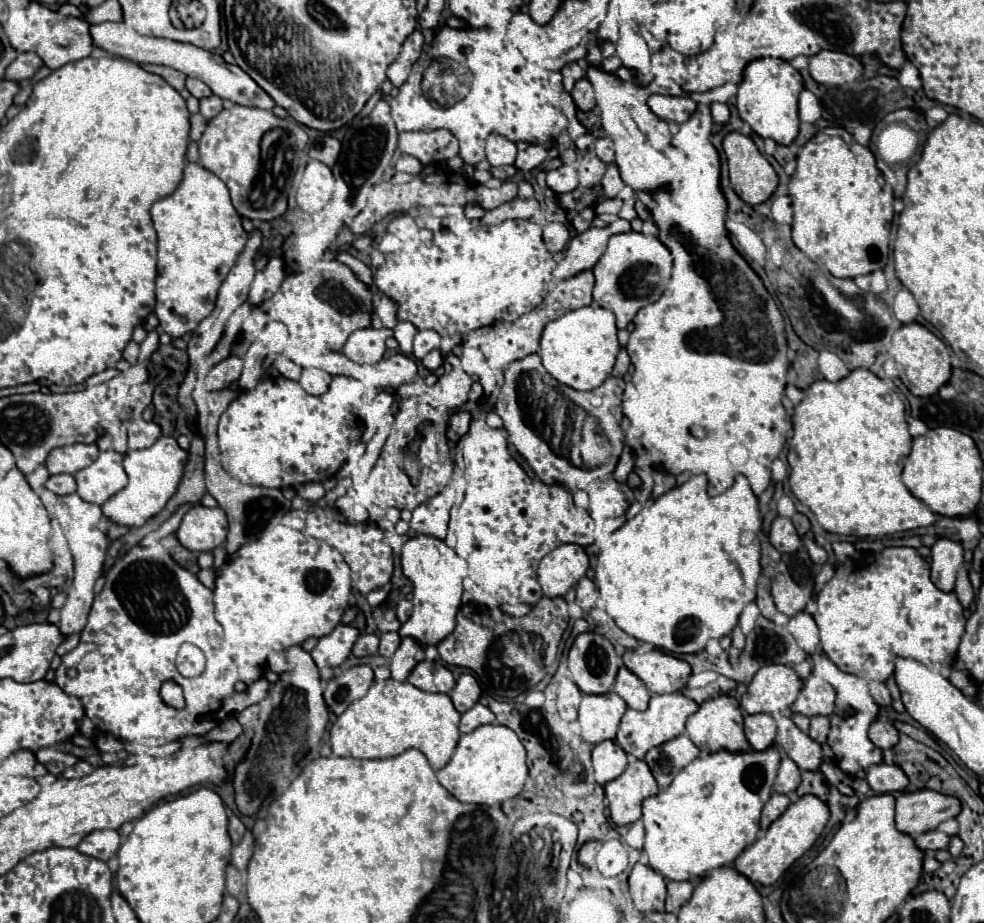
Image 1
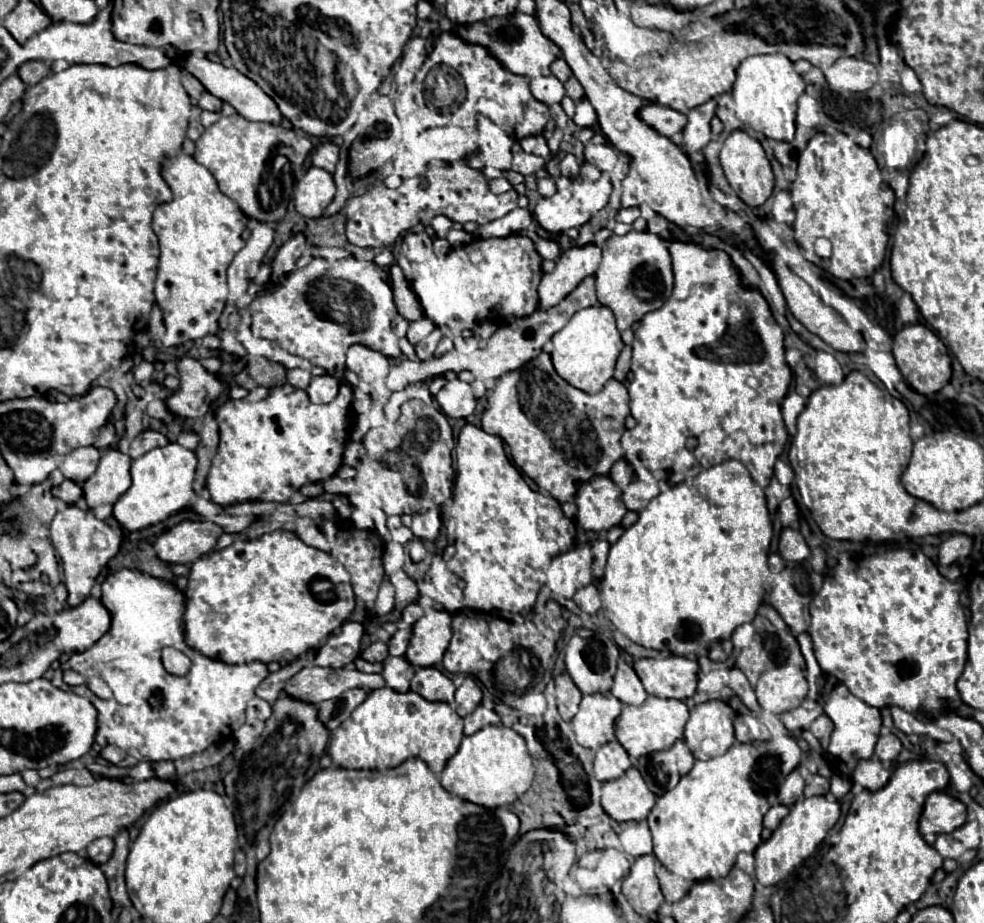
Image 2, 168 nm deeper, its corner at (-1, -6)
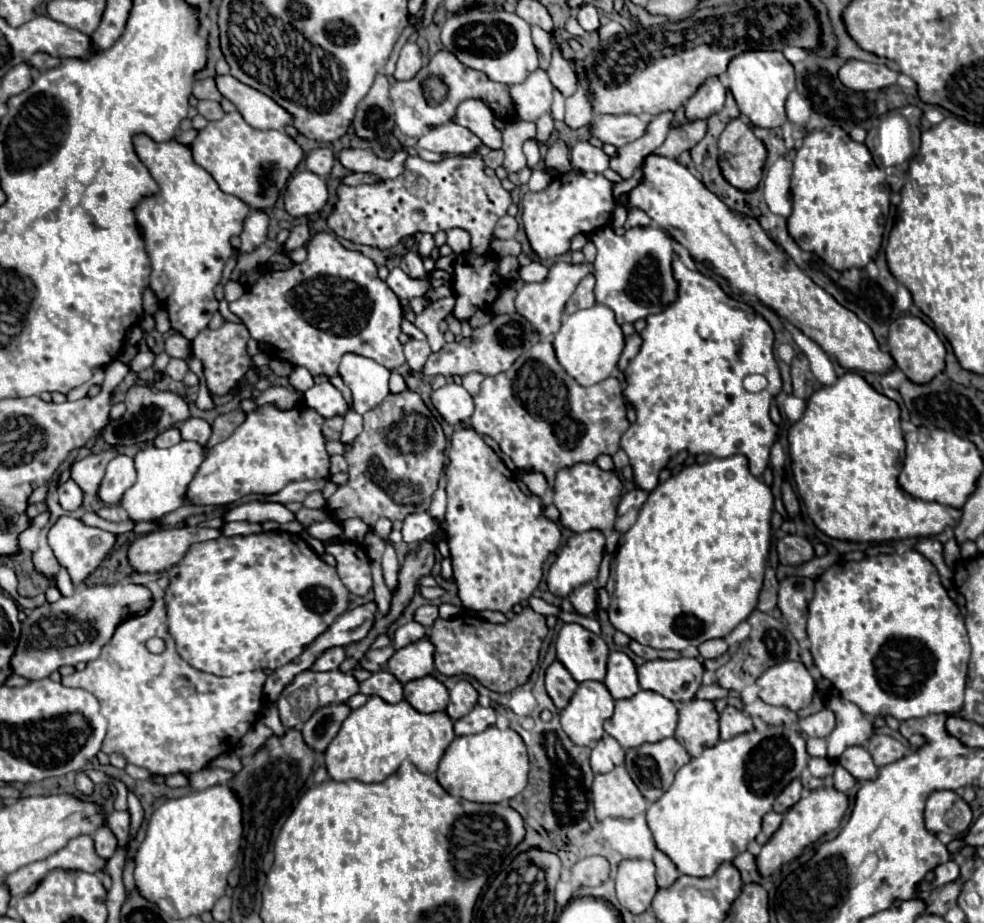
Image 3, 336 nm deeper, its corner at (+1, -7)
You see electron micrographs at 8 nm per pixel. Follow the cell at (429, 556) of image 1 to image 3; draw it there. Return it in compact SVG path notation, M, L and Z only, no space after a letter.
M428 636L420 642L396 650L394 656L388 660L386 670L394 674L400 684L428 676L434 670L434 646L430 644Z

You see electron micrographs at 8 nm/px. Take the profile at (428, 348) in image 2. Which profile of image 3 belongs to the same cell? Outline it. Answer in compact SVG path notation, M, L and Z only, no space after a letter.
M410 338L406 344L404 344L404 356L406 356L406 362L410 366L412 372L420 372L424 362L428 360L430 356L430 346L426 340L414 340Z

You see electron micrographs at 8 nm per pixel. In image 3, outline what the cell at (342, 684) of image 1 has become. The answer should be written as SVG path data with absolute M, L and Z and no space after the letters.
M330 704L322 706L312 714L312 718L302 726L304 742L314 752L324 752L330 740L338 734L344 718L350 714L346 704Z

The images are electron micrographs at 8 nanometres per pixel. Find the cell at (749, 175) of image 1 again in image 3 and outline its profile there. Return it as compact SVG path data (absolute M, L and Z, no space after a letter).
M742 118L728 122L720 134L718 150L724 178L738 190L754 190L766 162L766 146L752 134L752 128Z

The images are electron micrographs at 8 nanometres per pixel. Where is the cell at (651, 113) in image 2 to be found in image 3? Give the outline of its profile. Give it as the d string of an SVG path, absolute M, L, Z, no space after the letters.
M604 114L596 118L590 126L590 134L602 140L604 144L612 144L616 148L634 142L646 132L646 122L640 120L634 114L622 114L622 116L610 116Z

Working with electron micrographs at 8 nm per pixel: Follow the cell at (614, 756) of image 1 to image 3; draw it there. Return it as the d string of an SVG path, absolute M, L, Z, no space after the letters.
M604 734L604 738L600 738L600 742L592 748L590 754L590 766L594 770L594 774L604 774L610 772L612 768L624 764L624 750L622 746L608 734Z

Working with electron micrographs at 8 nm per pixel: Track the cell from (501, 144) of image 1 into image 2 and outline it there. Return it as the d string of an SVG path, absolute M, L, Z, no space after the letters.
M486 117L478 119L478 143L482 149L482 163L500 171L512 169L512 137Z

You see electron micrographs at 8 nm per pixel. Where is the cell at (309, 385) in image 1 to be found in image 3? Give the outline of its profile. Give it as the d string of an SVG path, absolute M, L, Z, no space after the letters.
M322 382L322 384L314 384L306 394L304 394L304 402L308 408L316 410L322 418L334 418L334 416L344 416L350 406L346 404L346 400L342 398L342 394L330 384L330 382Z

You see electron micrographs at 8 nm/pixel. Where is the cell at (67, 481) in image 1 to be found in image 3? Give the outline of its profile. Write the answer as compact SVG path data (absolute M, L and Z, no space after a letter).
M72 478L58 488L58 494L60 494L60 506L64 510L78 510L82 506L82 490Z

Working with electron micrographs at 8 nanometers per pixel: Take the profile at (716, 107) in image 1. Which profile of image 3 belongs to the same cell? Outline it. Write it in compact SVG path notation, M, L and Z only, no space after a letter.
M696 120L696 122L686 122L682 126L674 126L668 134L668 138L664 140L664 144L660 148L656 148L652 154L660 154L660 156L670 156L676 158L680 152L690 150L696 142L700 142L706 134L706 122L704 120Z

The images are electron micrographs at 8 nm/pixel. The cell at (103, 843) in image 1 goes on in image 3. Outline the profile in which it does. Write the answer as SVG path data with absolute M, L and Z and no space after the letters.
M100 826L94 834L92 834L94 842L96 842L96 852L102 856L102 858L112 858L112 854L116 852L118 848L118 842L116 842L116 836L112 834L112 830L108 830L108 826Z

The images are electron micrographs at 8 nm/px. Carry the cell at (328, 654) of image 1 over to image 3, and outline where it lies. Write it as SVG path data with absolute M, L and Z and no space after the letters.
M330 648L330 650L326 650L326 652L312 664L312 670L316 670L316 672L336 670L344 660L346 660L344 648Z

